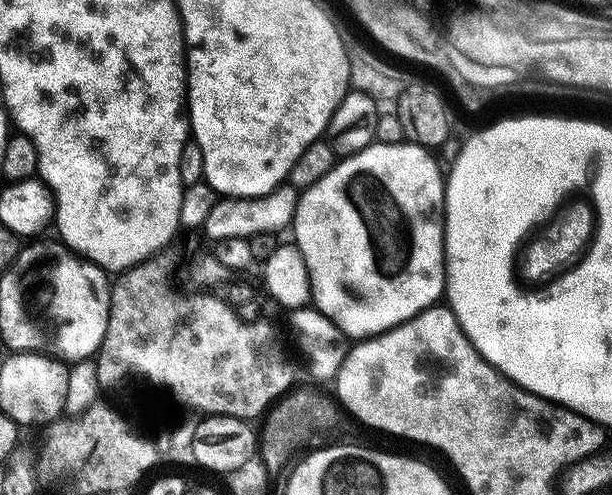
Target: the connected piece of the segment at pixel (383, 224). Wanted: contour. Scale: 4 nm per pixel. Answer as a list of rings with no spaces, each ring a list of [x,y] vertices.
[[[367,143],[365,147],[356,149],[356,153],[335,158],[332,169],[324,173],[321,181],[316,181],[312,189],[301,192],[296,205],[296,221],[292,232],[293,242],[298,248],[300,257],[304,257],[304,265],[308,265],[308,277],[312,277],[312,293],[314,307],[324,315],[334,328],[341,332],[341,336],[349,345],[371,343],[384,337],[392,329],[412,321],[420,313],[439,302],[442,293],[442,254],[440,253],[440,201],[442,188],[440,176],[436,170],[436,163],[425,151],[417,151],[414,147],[407,147],[397,143],[391,147]]]

